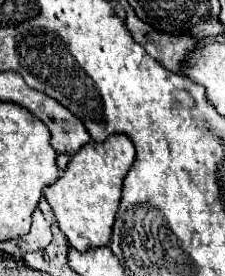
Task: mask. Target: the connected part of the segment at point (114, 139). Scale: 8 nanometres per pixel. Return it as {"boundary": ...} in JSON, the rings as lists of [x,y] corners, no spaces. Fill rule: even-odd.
{"boundary":[[[114,133],[104,143],[90,141],[70,157],[64,175],[44,189],[44,197],[56,215],[58,227],[74,249],[88,251],[108,245],[120,203],[122,179],[128,173],[134,155],[134,145],[124,133]]]}

